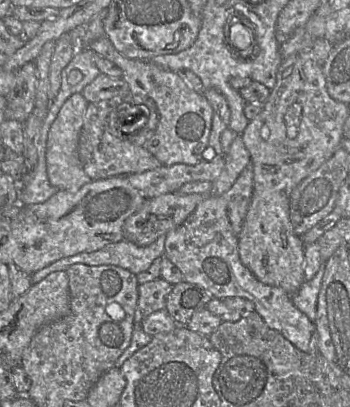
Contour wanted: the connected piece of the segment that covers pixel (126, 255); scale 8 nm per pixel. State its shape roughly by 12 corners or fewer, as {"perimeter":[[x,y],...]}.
{"perimeter":[[166,235],[147,246],[122,239],[60,259],[31,275],[33,285],[73,264],[114,265],[134,275],[164,256]]}

